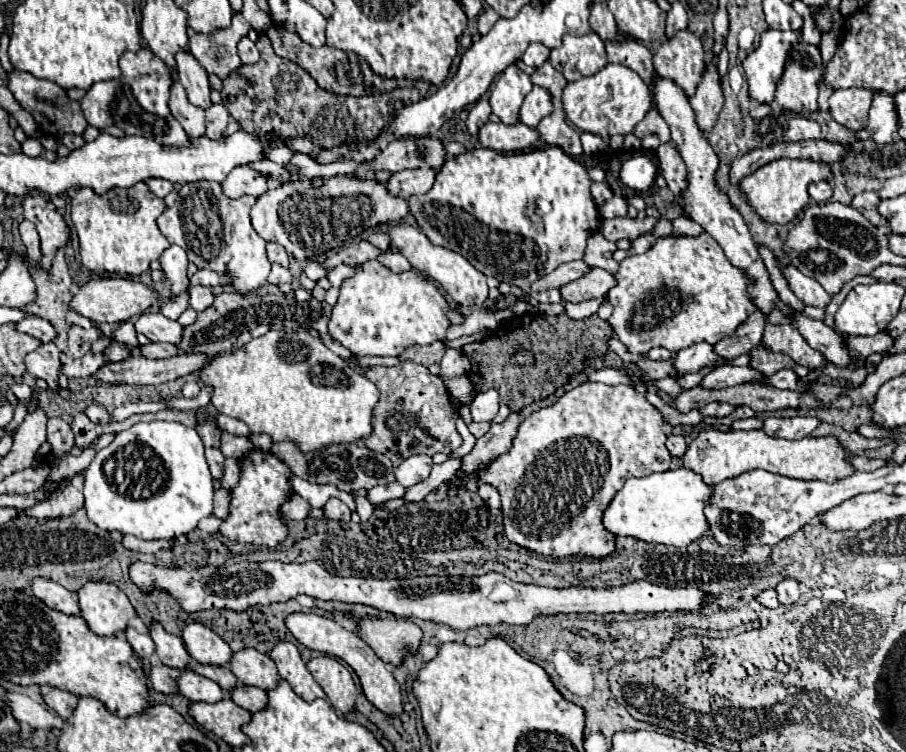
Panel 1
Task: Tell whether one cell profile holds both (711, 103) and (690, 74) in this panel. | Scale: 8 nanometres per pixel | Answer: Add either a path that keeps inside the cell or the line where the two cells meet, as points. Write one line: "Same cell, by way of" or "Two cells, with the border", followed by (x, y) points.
Two cells, with the border (689, 98), (692, 95), (694, 95), (697, 86), (700, 84), (705, 69), (706, 59)

